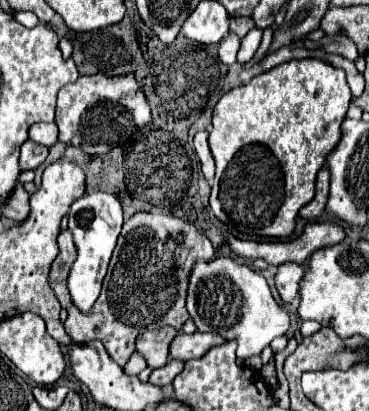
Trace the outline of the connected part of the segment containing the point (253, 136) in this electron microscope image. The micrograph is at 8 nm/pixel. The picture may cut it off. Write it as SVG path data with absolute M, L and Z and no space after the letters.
M321 59L287 61L267 73L255 75L247 85L225 93L213 111L213 131L209 135L211 153L217 163L217 199L209 199L219 221L251 239L289 237L303 205L315 197L315 177L327 155L341 141L341 123L351 103L351 91L341 69Z

